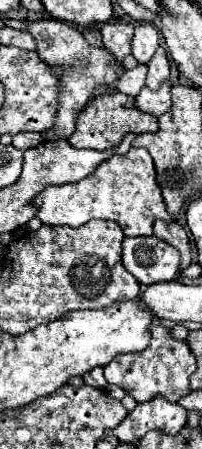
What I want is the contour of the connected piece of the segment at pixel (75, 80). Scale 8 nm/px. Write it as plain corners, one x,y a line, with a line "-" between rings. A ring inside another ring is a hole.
38,19
28,25
28,31
38,43
38,57
50,65
62,69
60,77
60,91
58,91
58,111
56,111
56,121
52,125
52,133
58,139
70,139
74,133
74,123
78,111
88,103
88,99
94,95
96,87
102,85
114,85
118,81
118,59
108,51
104,45
92,45
86,41
86,37
76,29
70,27
62,21
56,19

